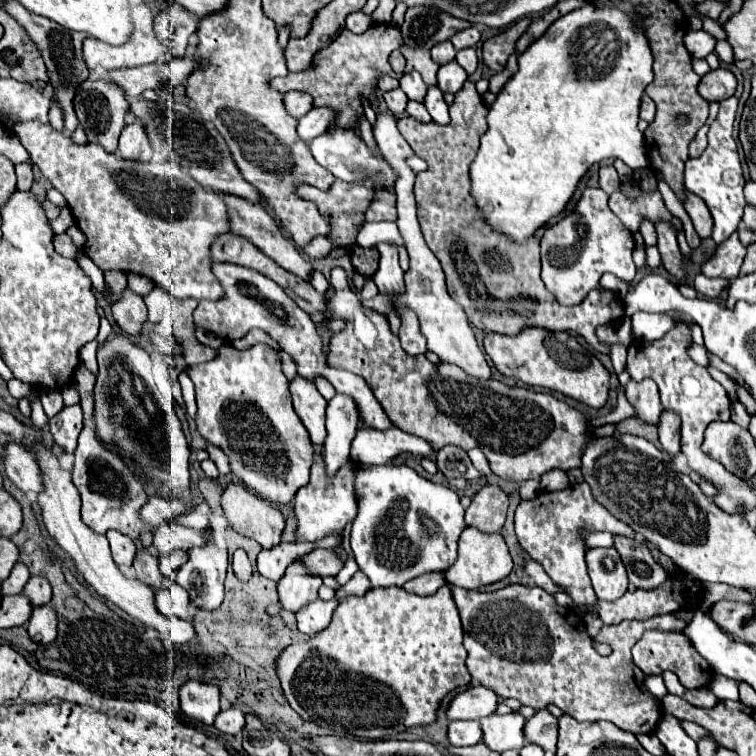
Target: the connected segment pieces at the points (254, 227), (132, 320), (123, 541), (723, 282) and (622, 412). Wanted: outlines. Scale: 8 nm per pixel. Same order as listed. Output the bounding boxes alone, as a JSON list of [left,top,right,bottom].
[[219,193,313,281],[111,287,147,335],[105,531,137,571],[693,275,727,299],[607,387,633,423]]

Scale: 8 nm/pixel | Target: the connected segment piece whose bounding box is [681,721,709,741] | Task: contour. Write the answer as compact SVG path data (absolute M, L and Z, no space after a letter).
M683 721L681 725L683 725L685 733L687 733L687 735L689 735L689 737L691 737L693 741L699 741L699 739L705 739L705 737L709 737L707 729L703 729L703 727L695 725L695 723L689 723L689 721Z

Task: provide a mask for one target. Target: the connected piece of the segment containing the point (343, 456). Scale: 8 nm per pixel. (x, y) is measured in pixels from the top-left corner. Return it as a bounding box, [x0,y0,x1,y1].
[323,395,359,477]

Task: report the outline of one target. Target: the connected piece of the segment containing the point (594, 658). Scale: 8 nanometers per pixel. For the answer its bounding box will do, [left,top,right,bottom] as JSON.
[451,583,687,733]

